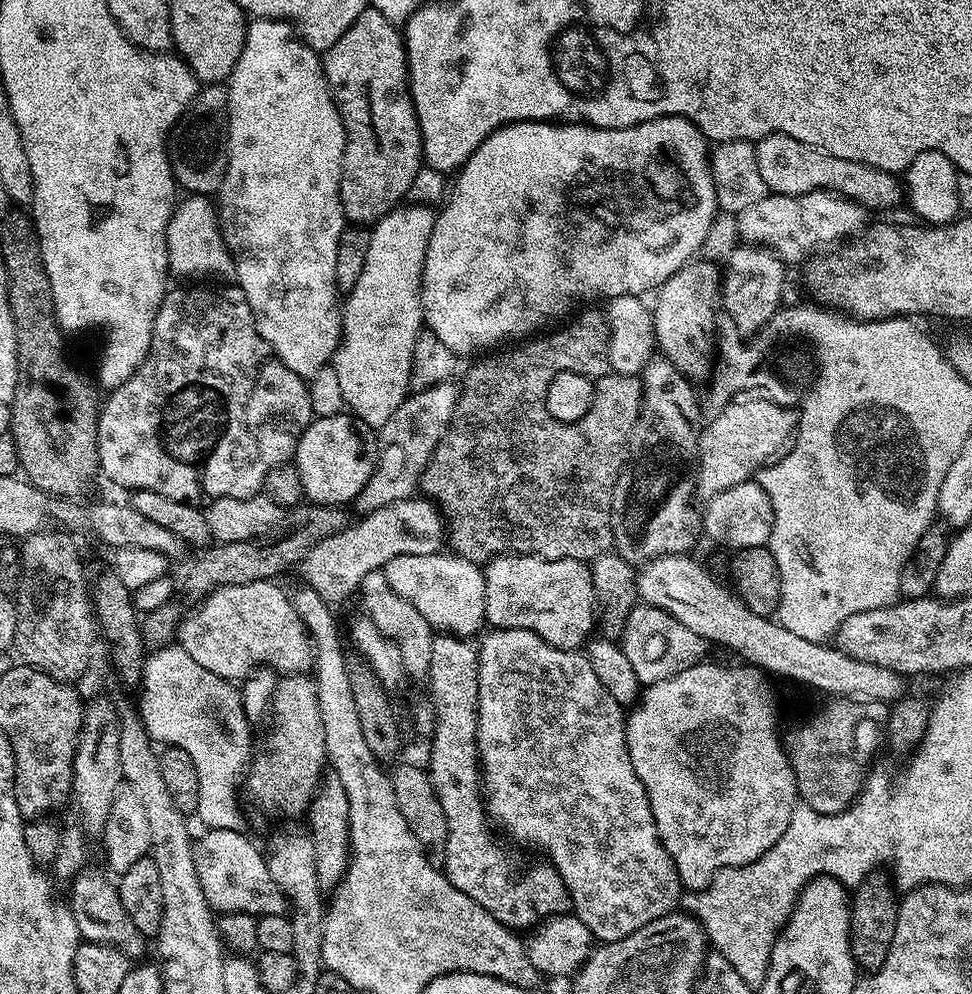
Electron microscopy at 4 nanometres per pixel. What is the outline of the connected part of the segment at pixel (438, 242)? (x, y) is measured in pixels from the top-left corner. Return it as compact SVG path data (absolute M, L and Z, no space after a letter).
M659 116L625 128L590 128L587 124L519 120L516 124L507 124L505 128L499 128L497 132L489 134L482 142L482 146L478 146L478 150L470 154L464 167L455 173L454 180L456 185L453 188L451 185L443 201L444 209L439 209L435 213L429 245L426 246L420 296L423 323L427 331L436 335L443 346L448 347L460 358L472 355L475 357L485 350L495 349L499 345L496 344L499 340L508 340L511 336L528 338L547 329L549 327L547 324L551 320L569 315L567 312L572 300L596 300L599 296L643 297L644 292L651 293L699 253L696 251L711 234L712 223L715 222L716 216L718 217L709 141L704 139L698 126L694 126L681 116Z

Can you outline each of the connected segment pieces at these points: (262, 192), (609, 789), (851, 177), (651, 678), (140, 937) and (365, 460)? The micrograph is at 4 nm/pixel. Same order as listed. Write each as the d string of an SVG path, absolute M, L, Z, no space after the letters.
M256 18L245 27L242 54L234 66L226 84L228 90L228 165L224 181L218 193L218 219L224 244L234 262L235 283L246 294L246 302L254 314L258 334L274 350L274 354L294 374L311 378L315 372L329 367L330 361L341 345L341 301L336 301L336 267L338 238L344 233L346 221L340 205L340 168L344 164L344 123L340 109L332 101L332 92L324 77L324 66L317 49L300 39L295 27L287 20L266 20Z
M497 628L489 633L489 636L478 644L480 669L478 670L478 734L476 735L480 751L482 788L486 793L486 811L489 817L495 823L497 820L514 839L521 840L524 844L537 844L548 855L545 857L556 867L558 874L562 874L562 882L566 882L566 890L570 890L575 916L591 930L597 941L621 940L642 930L642 926L669 915L682 900L680 875L676 873L670 854L662 846L654 822L654 814L650 810L648 795L638 774L634 774L634 766L630 762L630 754L626 746L625 709L617 700L610 698L606 686L598 682L598 674L594 674L594 666L590 666L587 655L576 650L550 646L530 630Z
M774 132L755 141L758 170L769 193L778 196L801 196L807 192L835 192L852 200L865 210L892 208L902 200L902 180L897 173L878 170L862 162L834 158L820 148L798 142L794 138Z
M637 603L631 612L627 613L624 624L624 637L619 637L618 643L626 654L630 666L634 666L634 674L638 674L641 685L657 684L666 678L674 678L682 670L701 663L705 659L706 642L690 626L684 626L666 610L651 608L646 603Z
M84 870L71 881L72 900L70 907L74 914L74 922L78 926L81 937L90 944L111 944L123 956L135 958L144 952L146 937L130 922L130 914L126 914L126 906L122 906L119 887L112 884L100 872Z
M342 411L336 416L317 416L296 443L294 466L302 478L305 497L313 504L329 506L348 506L355 501L357 494L366 486L370 474L376 465L376 445L378 432L359 417Z

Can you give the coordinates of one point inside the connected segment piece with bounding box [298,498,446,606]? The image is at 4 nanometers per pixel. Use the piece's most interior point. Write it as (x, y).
(335, 568)

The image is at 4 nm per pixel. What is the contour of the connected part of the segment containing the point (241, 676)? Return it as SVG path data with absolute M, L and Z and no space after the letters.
M259 580L245 584L231 584L203 597L188 617L178 624L178 643L181 648L199 662L210 674L218 674L223 680L243 682L261 666L267 666L277 674L304 674L313 667L312 638L304 629L302 618L294 610L292 597L272 580Z

